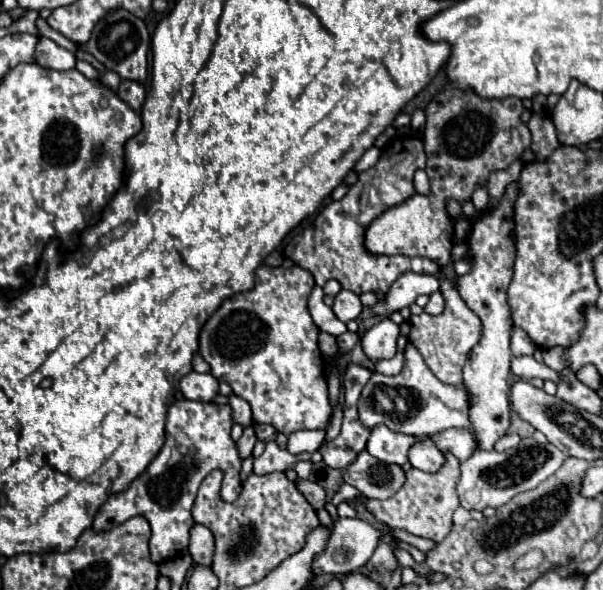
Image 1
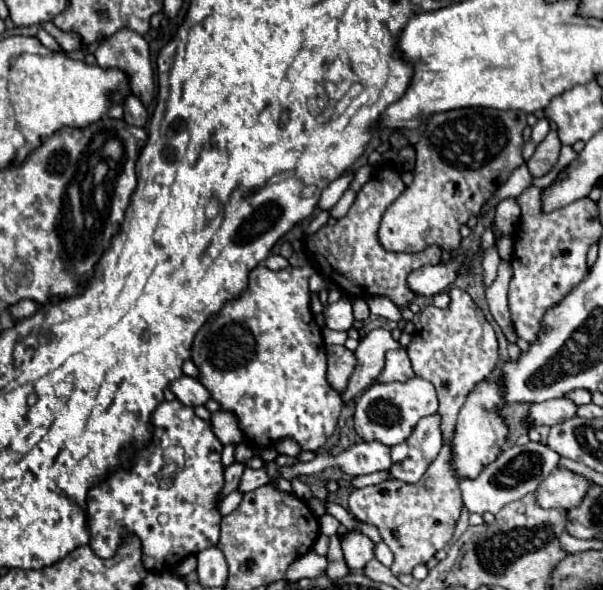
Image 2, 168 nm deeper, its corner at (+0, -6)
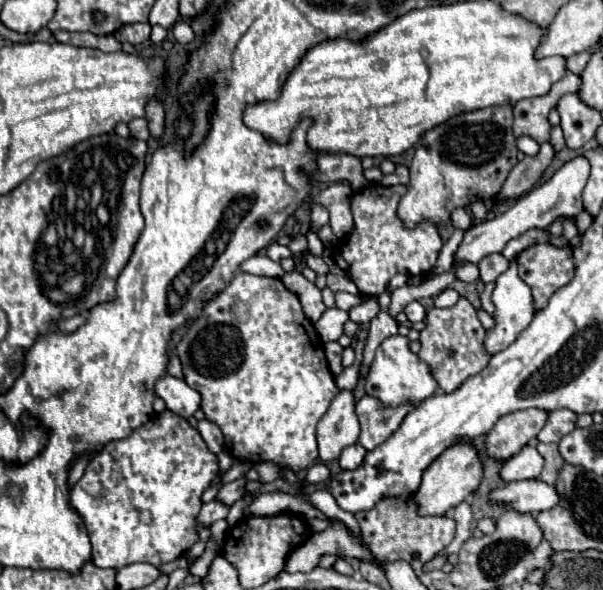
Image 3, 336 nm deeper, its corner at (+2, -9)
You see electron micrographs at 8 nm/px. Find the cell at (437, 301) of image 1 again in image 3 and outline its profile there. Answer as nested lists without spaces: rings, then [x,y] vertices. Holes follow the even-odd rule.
[[[447,288],[447,290],[443,290],[443,292],[435,298],[435,306],[437,306],[437,308],[449,308],[449,306],[453,306],[457,300],[459,300],[459,294],[457,294],[455,290]]]

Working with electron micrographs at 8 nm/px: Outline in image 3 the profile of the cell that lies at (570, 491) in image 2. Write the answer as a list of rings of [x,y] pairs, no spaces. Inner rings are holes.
[[[519,480],[517,484],[507,484],[491,492],[493,502],[503,502],[505,506],[517,508],[519,512],[541,512],[551,510],[559,504],[559,492],[553,484],[543,480]]]

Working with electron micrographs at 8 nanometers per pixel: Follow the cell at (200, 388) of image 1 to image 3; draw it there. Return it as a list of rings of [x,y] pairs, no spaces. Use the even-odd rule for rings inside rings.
[[[165,374],[157,384],[155,384],[155,394],[161,396],[171,412],[177,412],[179,416],[193,416],[195,410],[201,404],[201,394],[187,386],[185,380],[175,378]]]

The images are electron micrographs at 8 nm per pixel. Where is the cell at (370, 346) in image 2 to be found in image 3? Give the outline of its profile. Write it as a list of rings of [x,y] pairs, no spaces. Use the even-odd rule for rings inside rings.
[[[341,390],[317,424],[319,458],[323,462],[337,460],[341,450],[355,444],[357,438],[359,422],[355,414],[355,394],[353,390]]]

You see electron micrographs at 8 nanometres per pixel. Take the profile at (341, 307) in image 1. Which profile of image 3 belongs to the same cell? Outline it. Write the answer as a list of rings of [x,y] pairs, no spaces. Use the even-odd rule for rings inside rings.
[[[329,308],[325,310],[325,314],[315,322],[315,328],[321,336],[323,342],[329,340],[339,340],[339,336],[343,334],[343,324],[349,320],[349,314],[345,310],[339,308]]]

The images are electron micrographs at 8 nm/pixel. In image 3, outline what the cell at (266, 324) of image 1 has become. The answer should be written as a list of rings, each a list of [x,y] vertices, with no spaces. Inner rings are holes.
[[[239,272],[191,324],[177,344],[185,382],[195,388],[203,402],[205,418],[217,424],[225,436],[225,450],[245,462],[275,462],[293,472],[309,468],[319,458],[315,426],[325,416],[339,388],[329,372],[323,342],[311,320],[303,314],[297,294],[279,278]]]

